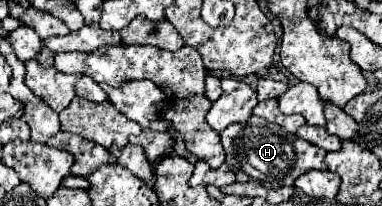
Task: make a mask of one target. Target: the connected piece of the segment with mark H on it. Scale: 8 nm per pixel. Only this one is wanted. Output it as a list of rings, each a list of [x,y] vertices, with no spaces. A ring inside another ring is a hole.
[[[251,115],[247,123],[233,123],[221,133],[221,143],[225,149],[225,163],[237,175],[237,181],[255,181],[263,187],[277,189],[283,185],[293,185],[293,181],[307,169],[327,169],[325,167],[325,149],[299,139],[297,135],[287,133],[277,123],[271,123],[263,117]]]

